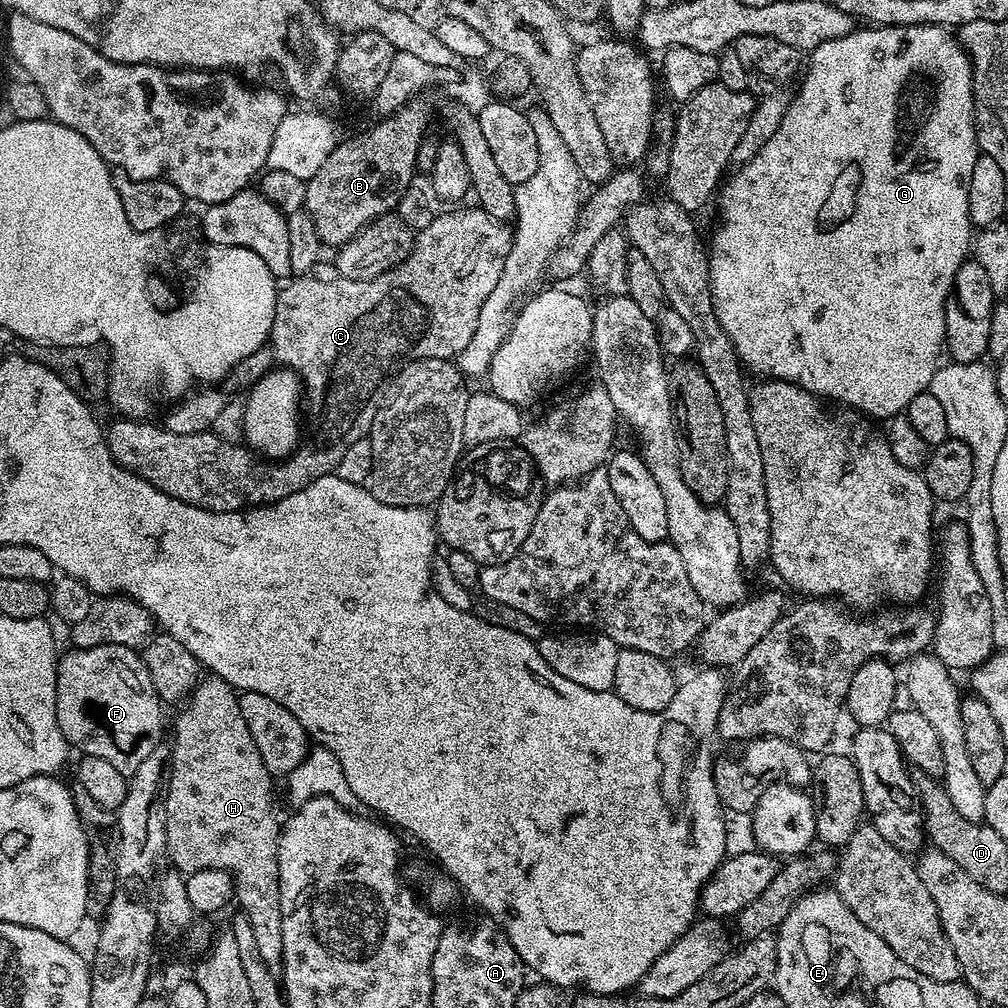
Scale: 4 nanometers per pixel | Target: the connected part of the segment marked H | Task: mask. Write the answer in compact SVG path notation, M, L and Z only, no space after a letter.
M208 674L197 683L192 695L183 701L180 713L176 716L176 733L170 743L170 771L168 773L168 790L164 793L164 817L166 818L166 846L167 859L171 867L181 874L197 872L203 868L221 868L232 876L235 903L240 903L239 911L250 922L250 930L254 930L254 939L258 946L258 954L266 962L266 966L273 973L279 973L284 963L282 954L282 890L280 889L280 875L278 874L278 846L280 845L281 821L276 821L276 808L272 805L273 773L262 762L262 754L258 754L258 746L254 746L254 738L250 738L250 730L246 730L246 718L242 718L237 689L217 676Z

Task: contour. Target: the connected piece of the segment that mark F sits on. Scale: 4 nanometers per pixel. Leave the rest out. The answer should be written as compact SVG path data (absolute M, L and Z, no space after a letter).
M103 644L93 648L72 648L68 650L65 656L63 653L59 657L56 666L56 717L58 718L58 726L68 740L69 745L73 749L81 748L79 751L83 755L93 756L94 758L106 758L106 762L111 762L114 766L118 766L118 770L122 770L126 774L136 772L138 766L142 766L142 762L146 762L146 758L150 758L150 754L155 748L161 747L162 740L160 740L160 735L164 732L164 716L160 713L160 707L162 707L160 695L154 690L154 682L150 682L150 674L144 665L143 655L135 648L127 648L117 644Z

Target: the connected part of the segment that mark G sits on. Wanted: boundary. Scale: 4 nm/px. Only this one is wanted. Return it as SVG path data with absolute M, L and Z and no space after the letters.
M919 24L918 26L894 26L886 28L883 26L860 26L850 34L842 38L834 38L822 42L813 48L810 53L812 59L812 69L808 73L803 73L804 81L800 84L796 96L791 97L786 114L774 130L770 142L762 146L760 155L750 158L750 162L739 165L723 181L722 187L718 192L720 200L720 225L716 228L716 233L712 236L712 250L708 257L708 273L710 274L710 286L712 287L712 301L714 310L718 314L718 322L722 322L722 330L734 342L734 350L740 356L740 363L744 365L749 373L757 372L757 377L771 378L773 380L785 380L791 384L799 384L808 392L813 392L818 397L827 398L840 406L847 406L868 418L891 418L899 416L907 409L908 404L918 394L929 391L932 379L936 373L938 365L941 363L942 349L944 342L944 311L948 295L952 293L954 286L954 274L963 266L964 261L969 259L972 241L974 239L974 225L968 213L968 191L970 190L970 174L974 174L974 162L980 157L980 143L976 141L976 103L974 102L974 86L972 85L972 63L968 53L960 45L959 39L952 36L947 27L938 24Z

